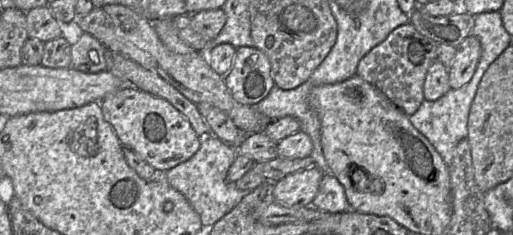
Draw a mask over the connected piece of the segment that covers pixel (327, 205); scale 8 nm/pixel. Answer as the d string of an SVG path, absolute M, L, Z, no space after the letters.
M324 173L311 206L329 213L342 213L351 210L343 186L331 173Z

